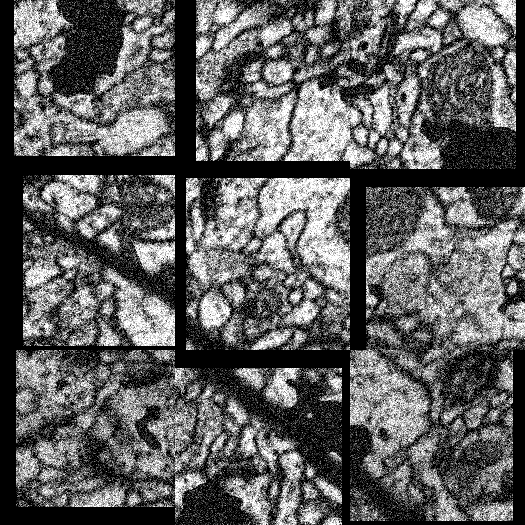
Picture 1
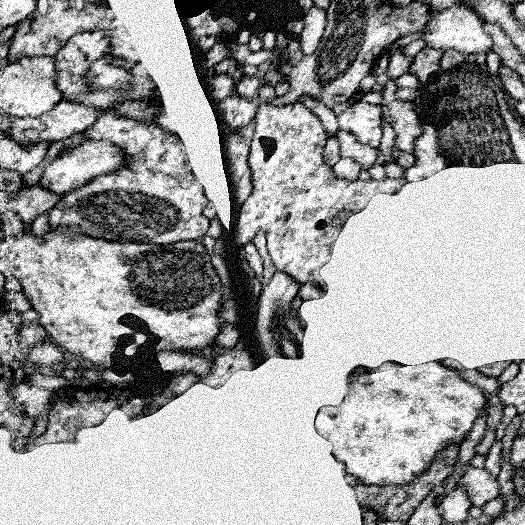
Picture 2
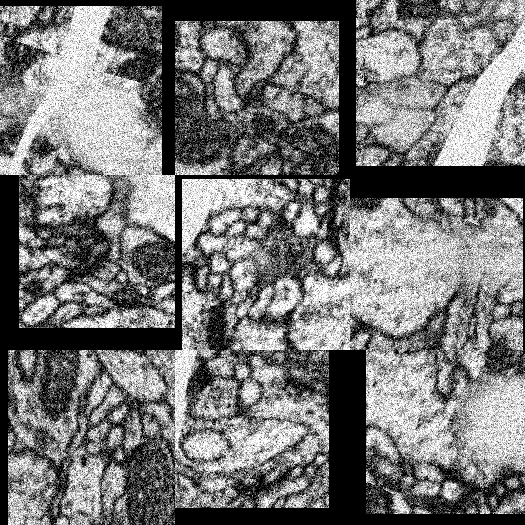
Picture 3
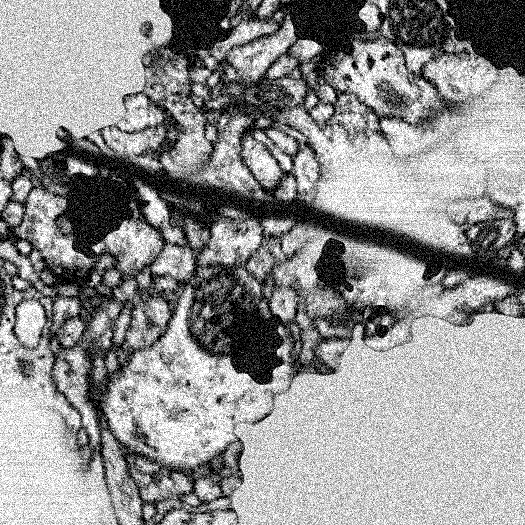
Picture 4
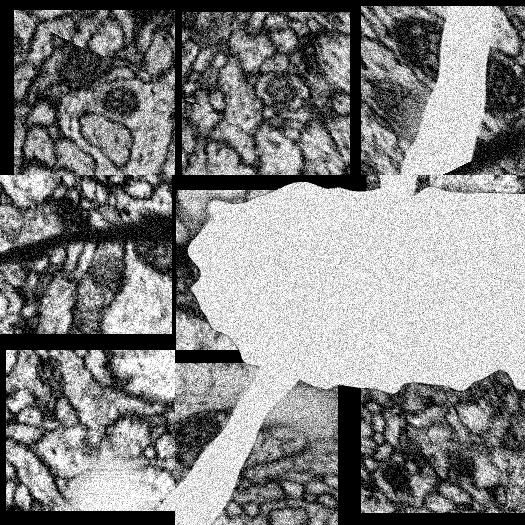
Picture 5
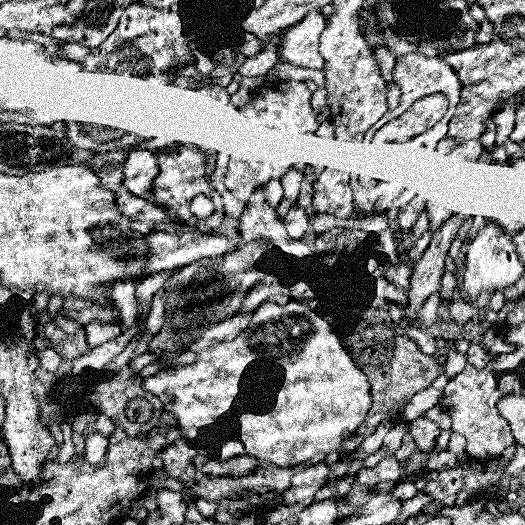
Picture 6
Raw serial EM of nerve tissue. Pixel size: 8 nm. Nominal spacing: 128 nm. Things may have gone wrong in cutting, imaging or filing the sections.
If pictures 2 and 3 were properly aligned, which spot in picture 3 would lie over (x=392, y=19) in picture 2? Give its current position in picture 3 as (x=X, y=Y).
(x=97, y=357)

